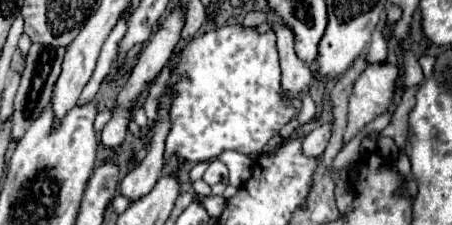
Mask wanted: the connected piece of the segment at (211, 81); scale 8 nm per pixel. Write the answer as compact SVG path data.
M225 25L225 27L219 27L219 29L213 29L213 31L207 31L199 37L193 37L191 41L185 43L183 47L183 57L181 57L181 63L177 65L177 69L173 71L171 75L171 81L177 89L177 97L171 105L171 121L173 121L173 129L169 131L169 137L165 141L165 161L175 153L179 159L183 161L207 161L207 159L215 159L217 155L221 155L223 151L227 149L235 149L239 153L245 153L245 155L261 155L261 149L265 147L265 143L279 133L279 129L289 123L293 117L297 117L299 109L301 109L301 99L293 99L287 91L283 91L281 87L281 67L279 67L279 55L277 55L277 45L275 45L275 33L269 29L267 33L259 33L257 27L245 27L245 25Z

